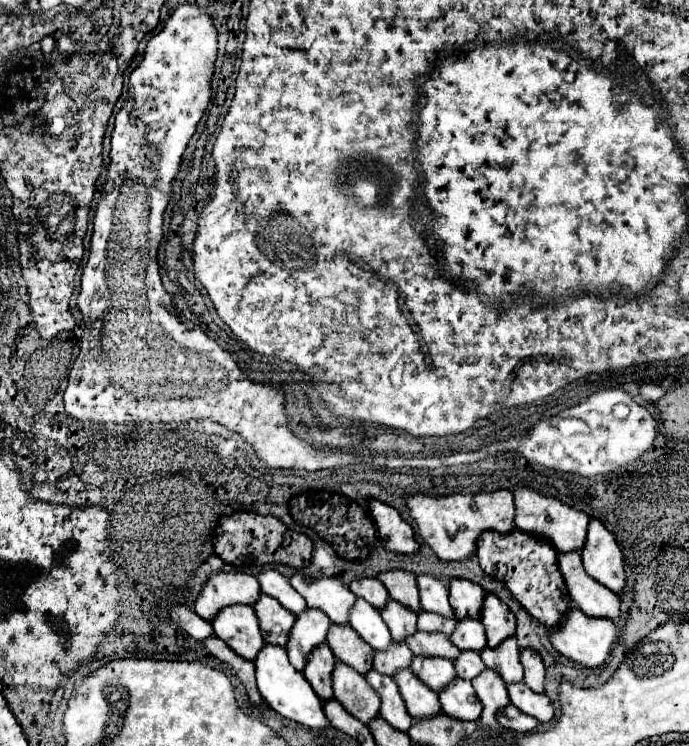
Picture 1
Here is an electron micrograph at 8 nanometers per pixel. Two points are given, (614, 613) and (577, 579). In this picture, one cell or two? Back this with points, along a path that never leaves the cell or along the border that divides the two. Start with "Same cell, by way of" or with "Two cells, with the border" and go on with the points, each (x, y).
Same cell, by way of (597, 594)

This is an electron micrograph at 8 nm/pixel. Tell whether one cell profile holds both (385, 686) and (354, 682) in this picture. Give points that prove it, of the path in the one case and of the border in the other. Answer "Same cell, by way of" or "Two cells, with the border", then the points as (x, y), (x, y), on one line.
Two cells, with the border (365, 676), (365, 678), (368, 680), (368, 683), (377, 691), (377, 694), (379, 694), (379, 696), (381, 697), (379, 717)

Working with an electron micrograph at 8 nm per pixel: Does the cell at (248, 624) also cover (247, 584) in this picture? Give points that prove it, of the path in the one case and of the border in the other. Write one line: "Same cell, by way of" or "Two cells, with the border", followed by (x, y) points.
Two cells, with the border (211, 623), (213, 618), (216, 618), (216, 615), (223, 608), (227, 608), (227, 606), (240, 604), (253, 607)

